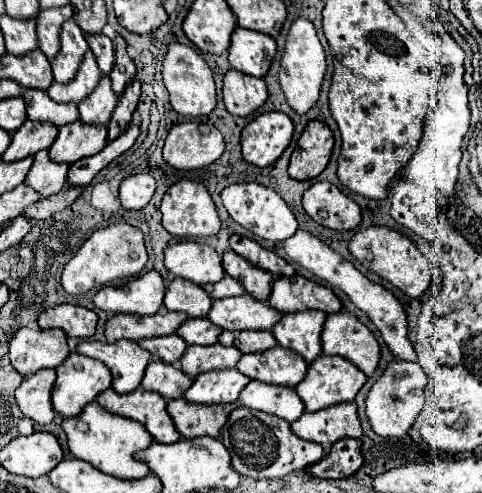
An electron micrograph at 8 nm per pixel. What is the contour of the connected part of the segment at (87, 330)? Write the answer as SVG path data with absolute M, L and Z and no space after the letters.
M60 304L40 314L38 324L40 328L60 328L66 336L74 338L90 338L96 330L98 316L94 310L74 306L74 304Z

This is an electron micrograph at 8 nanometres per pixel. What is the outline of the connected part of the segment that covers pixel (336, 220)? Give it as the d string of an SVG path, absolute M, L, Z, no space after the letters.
M314 182L302 198L306 214L330 230L354 230L362 216L358 204L330 182Z

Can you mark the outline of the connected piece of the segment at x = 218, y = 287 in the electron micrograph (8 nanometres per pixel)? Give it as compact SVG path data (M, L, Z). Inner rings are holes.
M224 276L220 282L216 282L214 286L212 286L212 298L214 300L218 300L218 298L230 298L230 296L242 296L244 294L244 286L238 282L238 280L234 280L232 276Z

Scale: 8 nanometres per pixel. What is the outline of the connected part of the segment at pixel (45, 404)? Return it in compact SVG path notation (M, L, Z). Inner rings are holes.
M42 368L16 388L16 402L20 412L26 418L32 418L36 424L48 424L56 416L50 402L54 380L56 372L52 368Z

